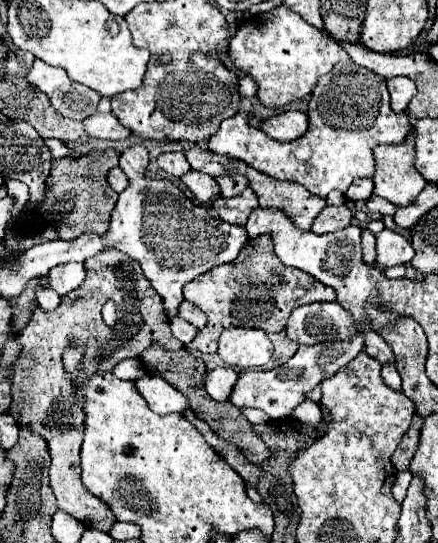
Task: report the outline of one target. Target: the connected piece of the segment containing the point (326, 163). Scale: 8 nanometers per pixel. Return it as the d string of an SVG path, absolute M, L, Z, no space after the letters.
M353 62L339 64L339 68L319 78L307 114L309 130L305 136L297 142L277 142L249 124L249 112L237 112L223 120L219 130L209 138L209 150L241 160L271 178L297 182L311 194L325 198L331 190L345 194L355 178L371 178L375 174L373 148L379 144L403 144L413 132L409 114L395 114L391 110L385 80Z

